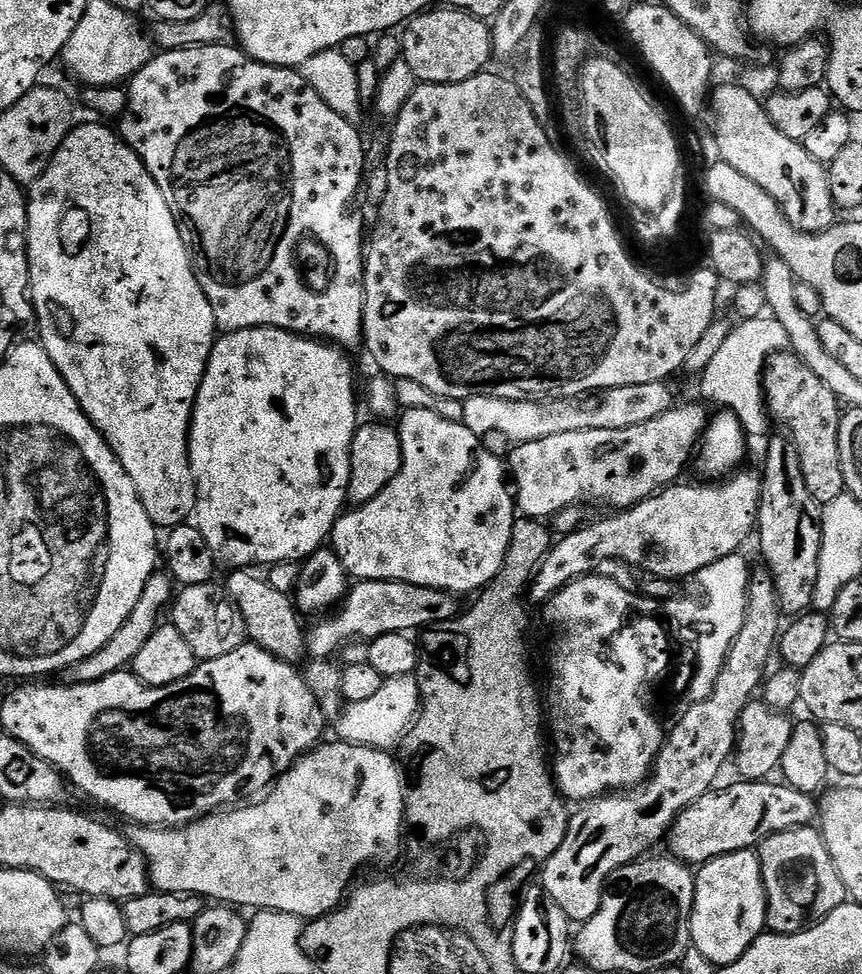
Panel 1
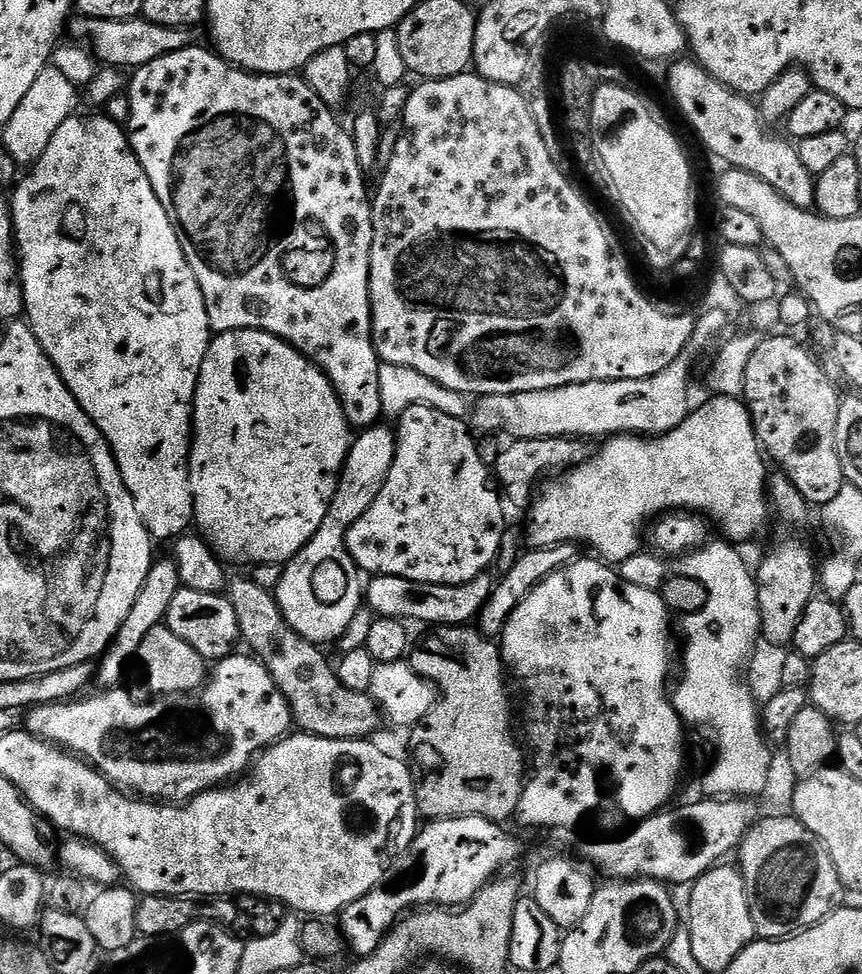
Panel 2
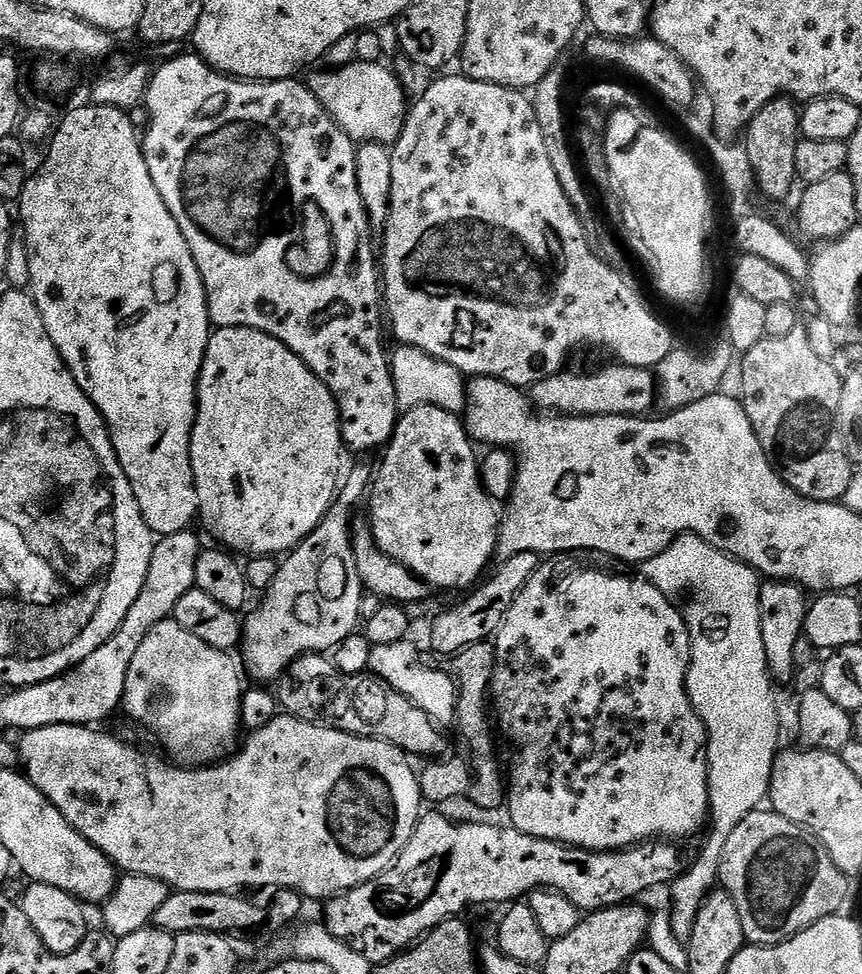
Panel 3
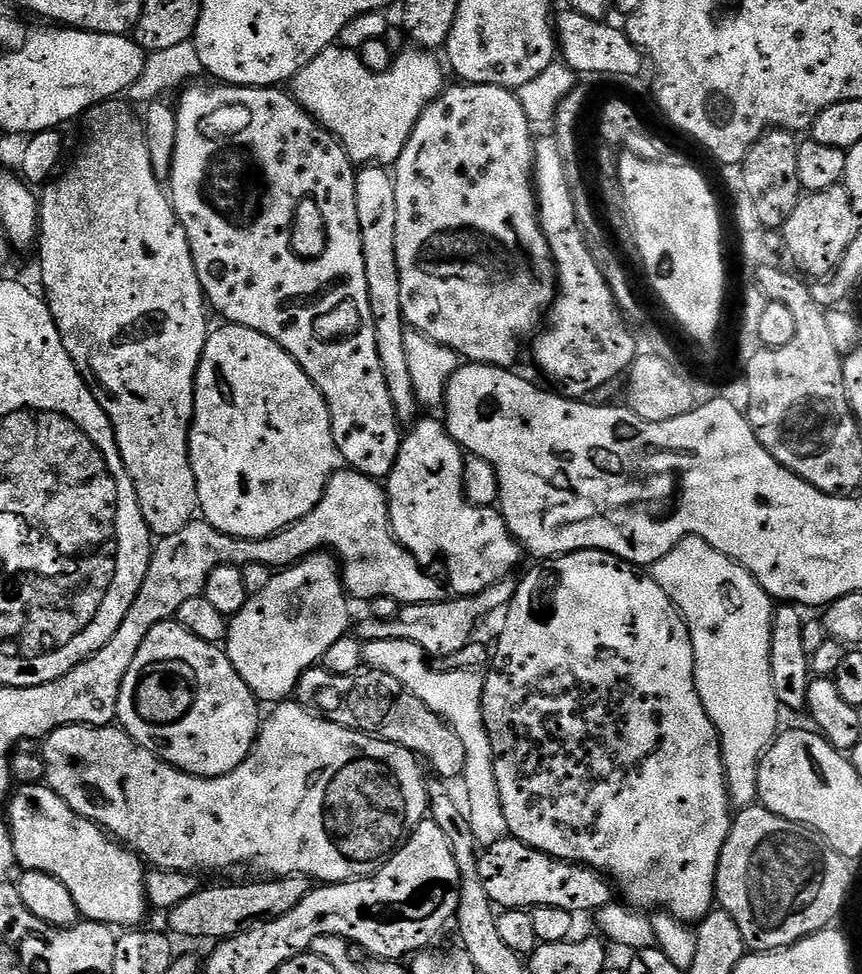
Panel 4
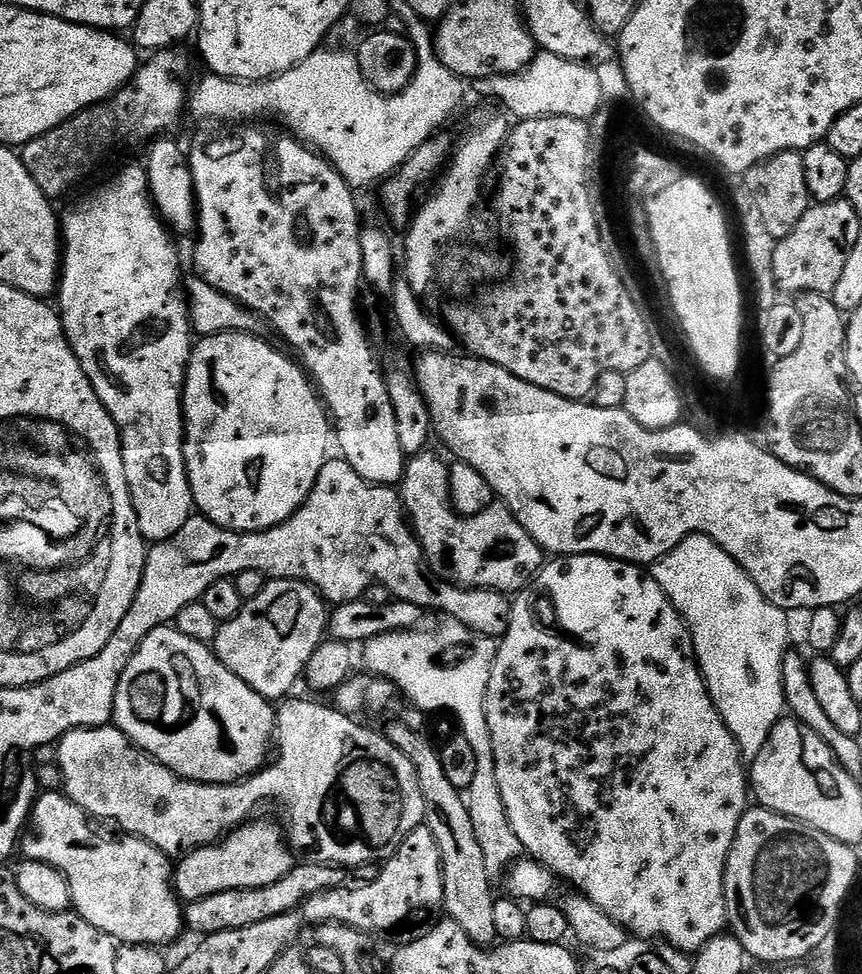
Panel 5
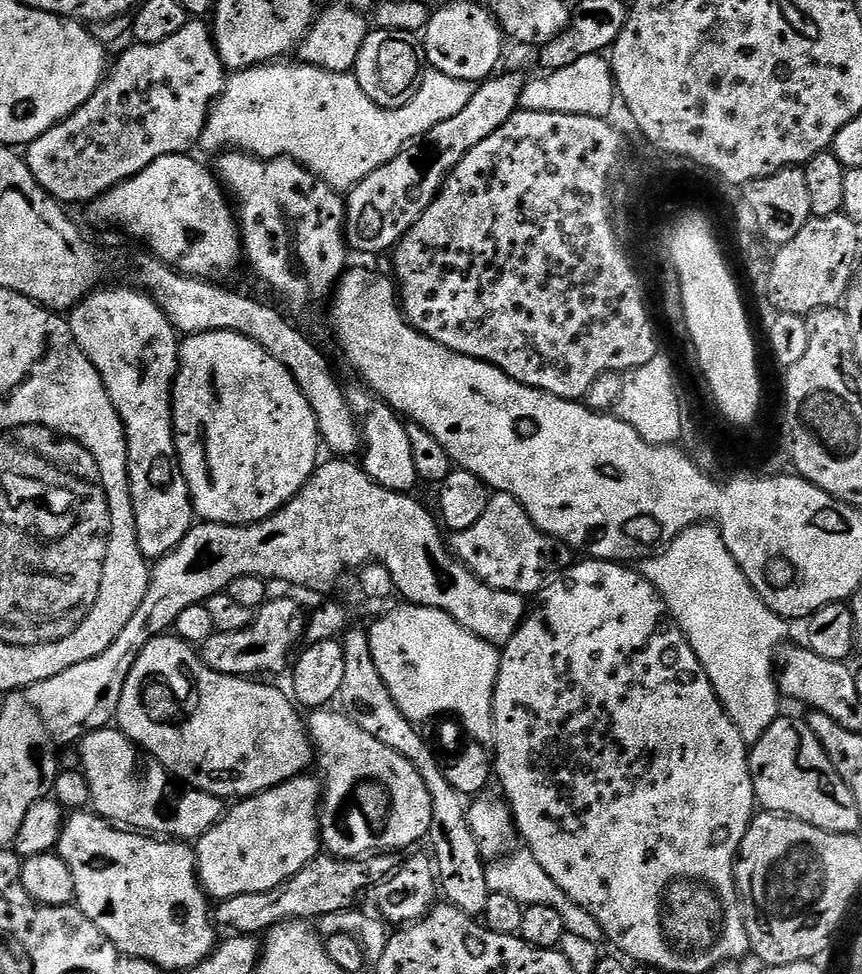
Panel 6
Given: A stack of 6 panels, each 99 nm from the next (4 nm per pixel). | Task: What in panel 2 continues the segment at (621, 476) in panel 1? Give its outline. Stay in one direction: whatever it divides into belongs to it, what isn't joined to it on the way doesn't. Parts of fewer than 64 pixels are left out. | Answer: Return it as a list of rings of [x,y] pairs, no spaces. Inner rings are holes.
[[[567,436],[546,438],[545,440],[512,440],[508,442],[508,445],[496,456],[496,468],[494,464],[494,480],[503,499],[511,507],[513,504],[514,507],[521,508],[521,510],[527,509],[534,499],[538,485],[549,473],[553,470],[575,468],[583,460],[589,459],[590,448],[584,444],[587,443],[583,439]]]

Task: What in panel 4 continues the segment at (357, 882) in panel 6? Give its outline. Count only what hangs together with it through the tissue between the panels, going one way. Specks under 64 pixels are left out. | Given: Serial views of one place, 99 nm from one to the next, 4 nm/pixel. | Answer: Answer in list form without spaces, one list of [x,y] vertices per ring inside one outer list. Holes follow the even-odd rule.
[[[293,874],[264,878],[261,881],[261,884],[220,884],[217,888],[201,886],[197,892],[190,894],[190,898],[178,902],[178,906],[168,911],[167,931],[177,937],[189,936],[192,940],[228,940],[255,924],[265,924],[267,920],[273,920],[294,910],[294,906],[298,906],[298,902],[302,902],[302,898],[306,898],[310,890],[310,881],[306,876]]]

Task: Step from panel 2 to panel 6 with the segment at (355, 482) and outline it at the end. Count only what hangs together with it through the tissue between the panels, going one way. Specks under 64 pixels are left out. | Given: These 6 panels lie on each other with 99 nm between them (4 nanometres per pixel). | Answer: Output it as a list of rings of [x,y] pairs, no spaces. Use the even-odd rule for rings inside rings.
[[[273,597],[257,609],[254,619],[238,631],[215,632],[199,645],[200,660],[204,665],[227,676],[245,678],[260,672],[280,672],[287,669],[288,654],[306,628],[304,613],[290,598]]]

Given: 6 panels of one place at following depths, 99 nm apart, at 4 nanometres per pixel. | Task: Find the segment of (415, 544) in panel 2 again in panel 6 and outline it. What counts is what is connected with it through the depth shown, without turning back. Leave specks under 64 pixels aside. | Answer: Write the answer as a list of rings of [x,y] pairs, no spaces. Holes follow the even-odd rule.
[[[509,492],[489,495],[482,518],[478,518],[478,522],[474,522],[468,530],[453,532],[450,536],[452,555],[461,560],[479,580],[492,588],[516,592],[525,598],[539,592],[548,579],[548,555],[552,547],[552,537],[534,526],[524,507]]]

